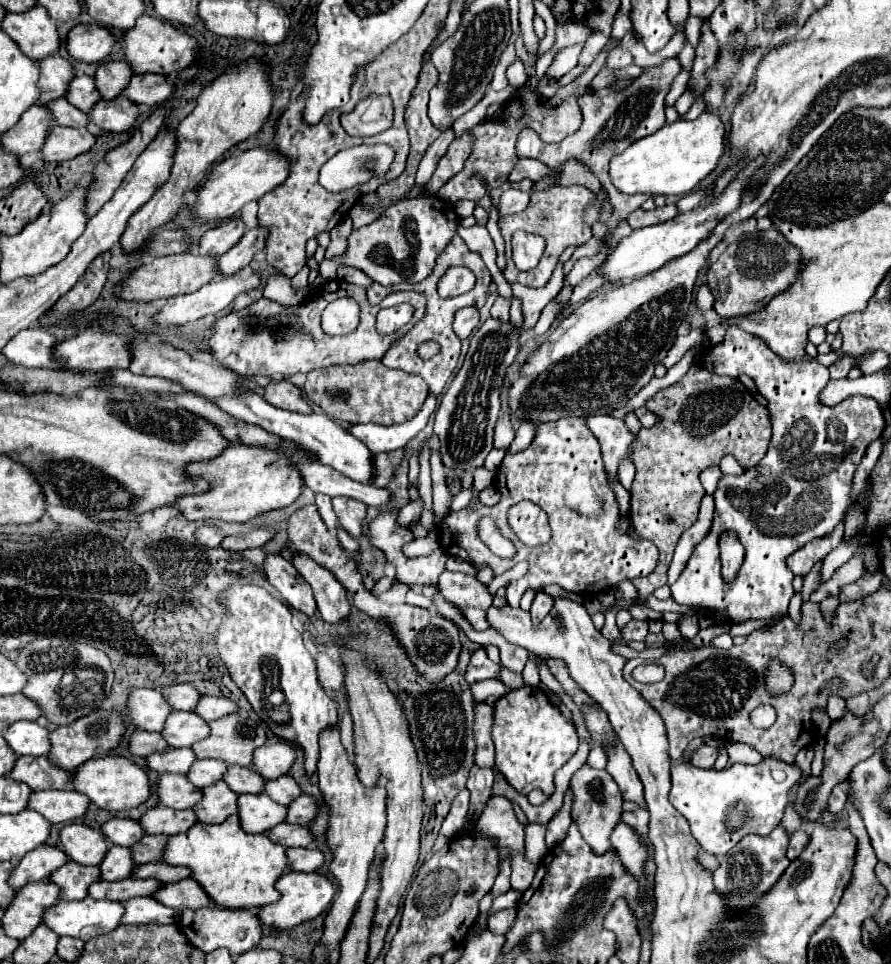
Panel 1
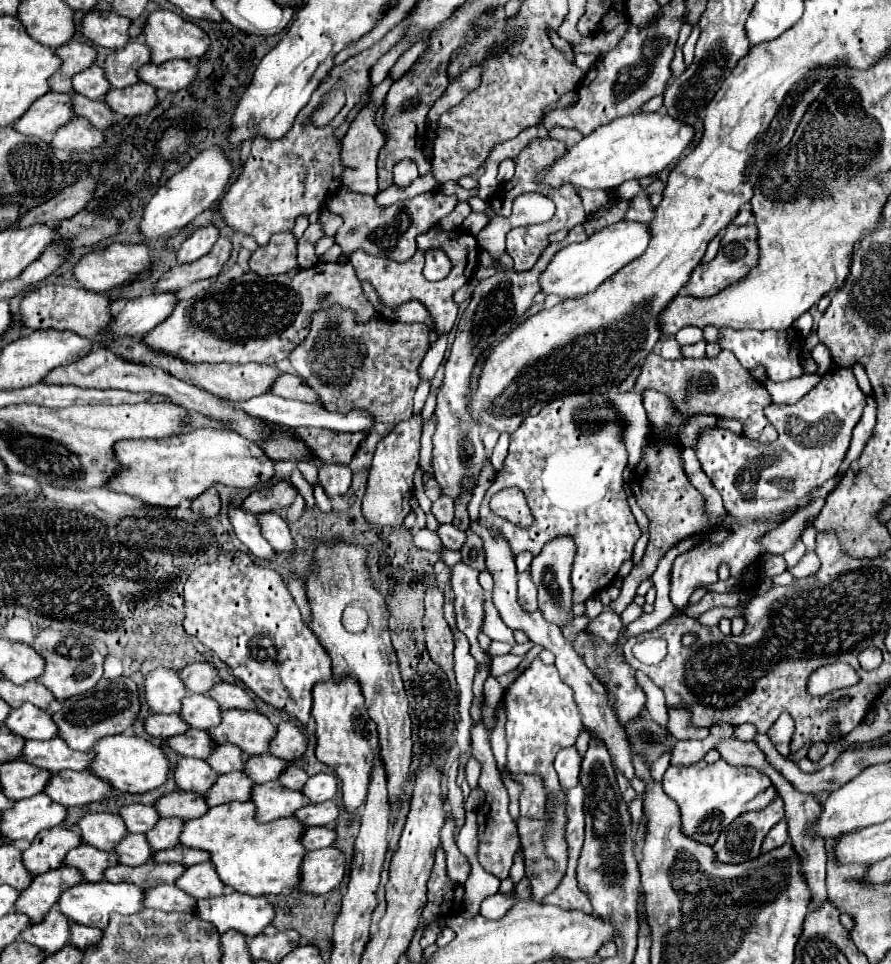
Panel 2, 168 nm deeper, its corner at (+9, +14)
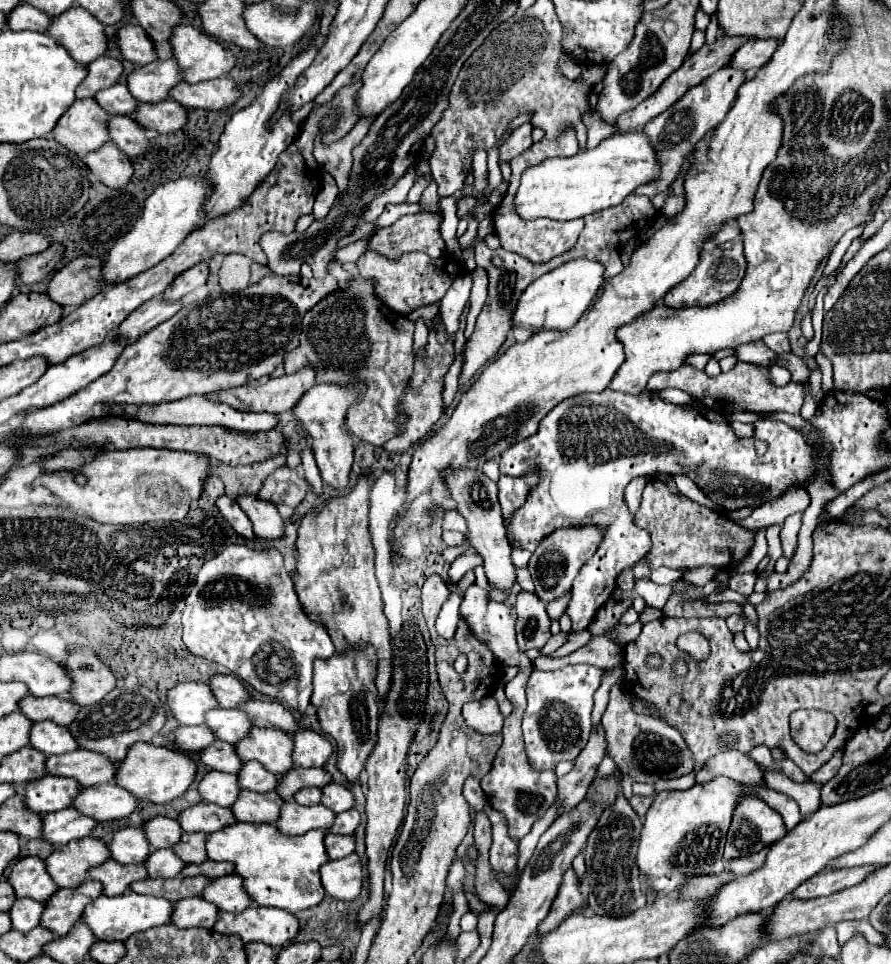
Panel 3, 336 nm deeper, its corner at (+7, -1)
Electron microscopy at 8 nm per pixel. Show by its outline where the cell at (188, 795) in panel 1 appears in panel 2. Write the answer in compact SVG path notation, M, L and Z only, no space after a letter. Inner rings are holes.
M183 757L175 769L175 781L183 791L207 793L215 783L215 777L219 775L207 765L207 761L195 757Z

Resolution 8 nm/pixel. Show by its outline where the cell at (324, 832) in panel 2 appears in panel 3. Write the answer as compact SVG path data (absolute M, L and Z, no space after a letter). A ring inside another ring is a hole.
M327 834L325 836L325 850L327 850L327 856L331 860L345 858L345 856L349 856L355 850L355 840L353 840L353 836Z

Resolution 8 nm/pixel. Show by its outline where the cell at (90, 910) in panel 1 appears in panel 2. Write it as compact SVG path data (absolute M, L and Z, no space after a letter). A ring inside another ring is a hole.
M83 881L81 885L75 885L75 887L67 889L61 895L57 907L63 915L67 915L75 923L105 929L107 923L109 923L111 913L135 915L135 913L143 911L143 899L145 899L145 891L137 885L133 885L133 883L109 883L109 881L89 883L89 881Z

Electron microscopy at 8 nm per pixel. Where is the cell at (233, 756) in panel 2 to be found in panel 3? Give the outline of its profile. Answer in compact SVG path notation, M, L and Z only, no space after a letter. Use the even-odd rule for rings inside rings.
M249 760L237 772L237 782L239 782L239 788L243 790L273 792L277 786L277 776L271 772L265 772L265 768L261 768L261 764L257 764L255 760Z

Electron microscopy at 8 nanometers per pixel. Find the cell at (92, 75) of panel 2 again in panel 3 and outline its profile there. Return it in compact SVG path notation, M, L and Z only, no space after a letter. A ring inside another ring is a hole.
M117 82L117 84L109 86L109 88L103 88L93 98L97 100L97 104L107 114L129 116L129 112L135 112L135 106L137 106L137 102L133 100L133 96L129 96L129 90L125 88L123 82Z

